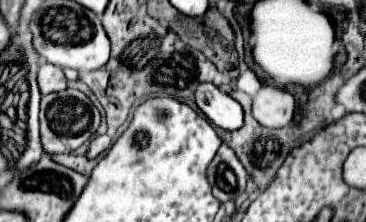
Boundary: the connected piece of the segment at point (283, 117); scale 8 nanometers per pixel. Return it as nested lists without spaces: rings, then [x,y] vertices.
[[[264,84],[254,98],[252,114],[266,128],[284,128],[294,120],[296,102],[288,90]]]

